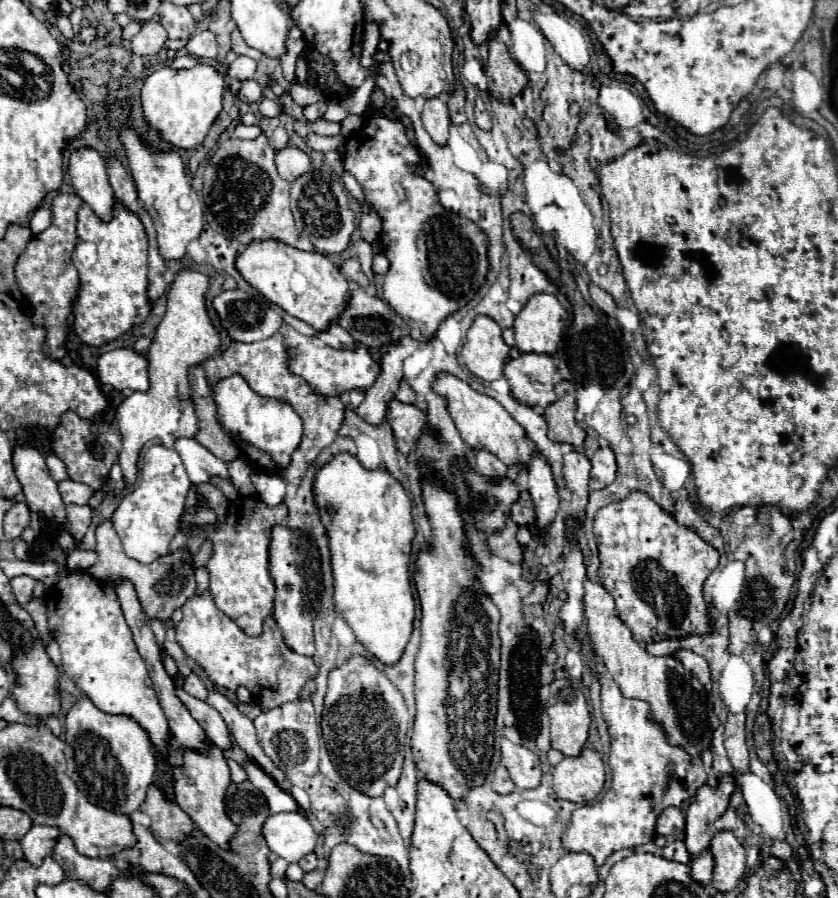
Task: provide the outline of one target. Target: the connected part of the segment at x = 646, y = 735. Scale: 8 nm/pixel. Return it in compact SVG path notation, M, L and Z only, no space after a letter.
M581 643L581 653L583 653L587 667L591 669L591 673L597 675L597 679L601 683L601 711L603 711L603 719L609 725L609 735L611 735L609 767L611 767L613 781L611 781L609 791L597 803L579 805L573 811L571 825L565 831L563 845L573 853L589 853L595 859L595 865L599 867L617 849L637 847L637 845L653 841L655 839L655 823L657 823L657 817L661 815L661 811L669 805L679 807L687 797L693 799L697 789L701 785L705 785L707 773L703 769L701 757L693 759L683 747L675 747L675 745L667 743L667 733L663 731L663 727L649 719L649 703L647 701L623 697L623 693L619 691L619 685L609 677L607 667L603 665L599 655L595 653L593 643Z

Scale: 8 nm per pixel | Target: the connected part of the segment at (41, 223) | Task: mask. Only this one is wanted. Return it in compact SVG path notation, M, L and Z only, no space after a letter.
M43 207L38 208L32 215L29 227L34 235L41 233L51 224L51 211Z

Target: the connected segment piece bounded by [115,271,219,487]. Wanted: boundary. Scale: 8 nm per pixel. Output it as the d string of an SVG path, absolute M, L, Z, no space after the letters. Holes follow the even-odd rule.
M199 271L177 273L167 295L167 313L161 319L153 343L147 351L151 387L147 393L133 393L117 409L115 417L123 437L119 465L123 469L123 481L127 487L131 487L137 479L137 457L147 441L159 439L163 443L173 443L181 437L195 437L199 431L199 417L191 401L189 369L203 365L207 359L215 357L219 349L219 335L211 325L203 301L207 287L209 281ZM165 433L169 433L171 439L163 439Z

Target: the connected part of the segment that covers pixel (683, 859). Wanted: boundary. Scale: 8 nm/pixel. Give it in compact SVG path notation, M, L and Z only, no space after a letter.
M671 841L671 843L667 843L663 847L663 857L679 861L679 863L689 863L689 851L687 851L683 841Z

